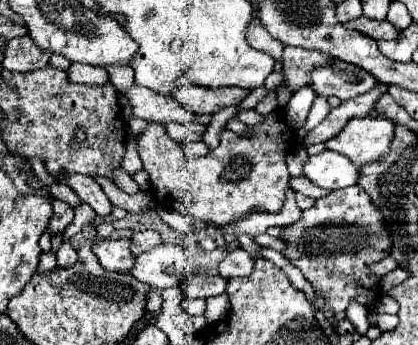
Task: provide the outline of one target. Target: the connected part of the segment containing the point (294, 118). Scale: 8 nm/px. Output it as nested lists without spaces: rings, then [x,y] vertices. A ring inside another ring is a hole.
[[[308,85],[302,87],[302,89],[298,89],[296,95],[292,95],[290,103],[286,105],[286,115],[284,115],[284,117],[286,117],[288,125],[290,125],[293,130],[305,124],[314,97],[316,97],[316,95],[314,95],[314,91],[312,91]]]

